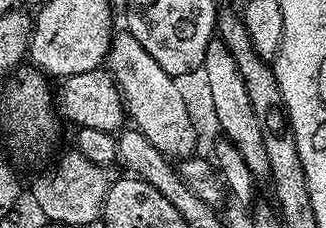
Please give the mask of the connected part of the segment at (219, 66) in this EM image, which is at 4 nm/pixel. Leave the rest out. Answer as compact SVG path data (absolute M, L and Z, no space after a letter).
M215 36L207 44L207 52L203 56L201 69L208 75L212 103L215 104L215 114L218 116L222 135L233 142L234 147L239 150L254 179L268 179L267 148L263 144L263 132L259 128L259 119L251 108L251 100L247 97L247 84L239 72L239 64L235 64L235 56L223 45L220 38Z

